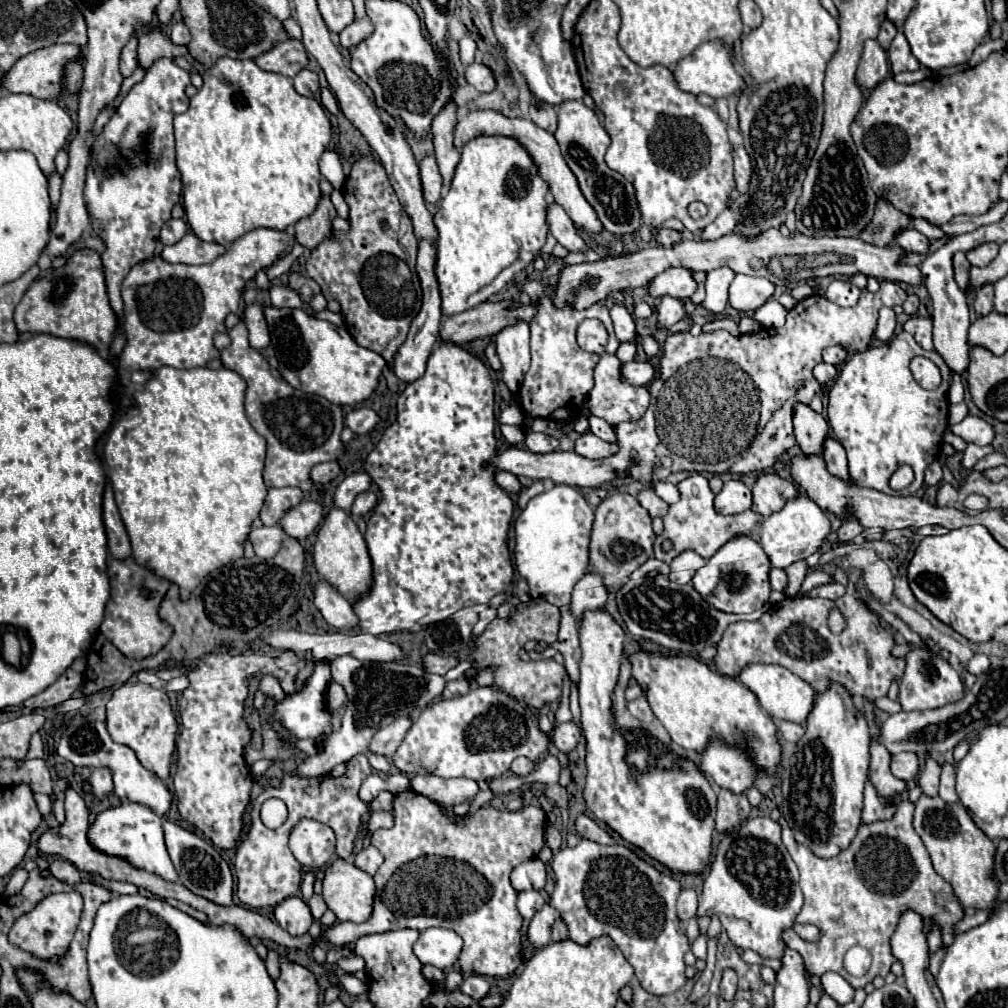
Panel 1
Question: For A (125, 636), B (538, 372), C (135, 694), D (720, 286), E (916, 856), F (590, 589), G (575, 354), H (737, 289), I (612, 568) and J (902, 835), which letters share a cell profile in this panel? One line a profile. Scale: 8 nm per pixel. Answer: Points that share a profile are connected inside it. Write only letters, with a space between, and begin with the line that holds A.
A
B G
C
D
E J
F
H
I

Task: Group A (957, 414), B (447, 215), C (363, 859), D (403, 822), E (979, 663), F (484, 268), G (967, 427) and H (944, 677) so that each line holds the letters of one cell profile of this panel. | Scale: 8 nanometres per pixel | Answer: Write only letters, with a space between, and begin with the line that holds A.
A
B F
C
D
E
G
H

